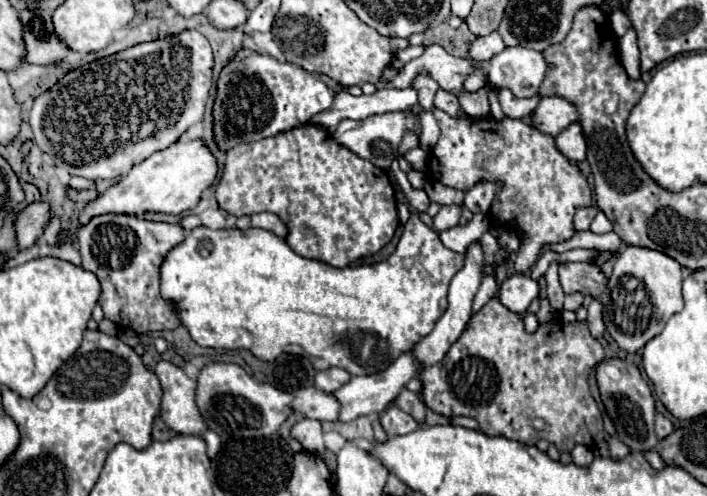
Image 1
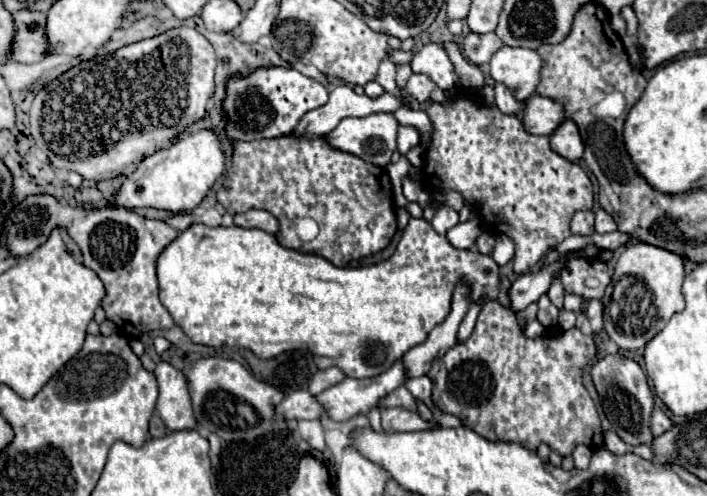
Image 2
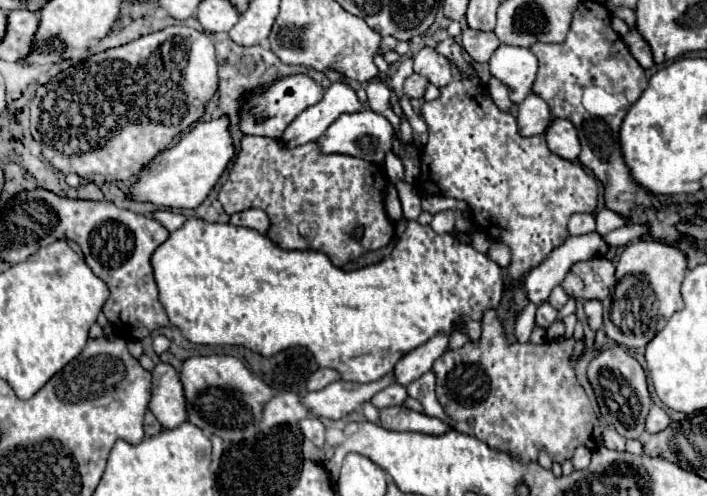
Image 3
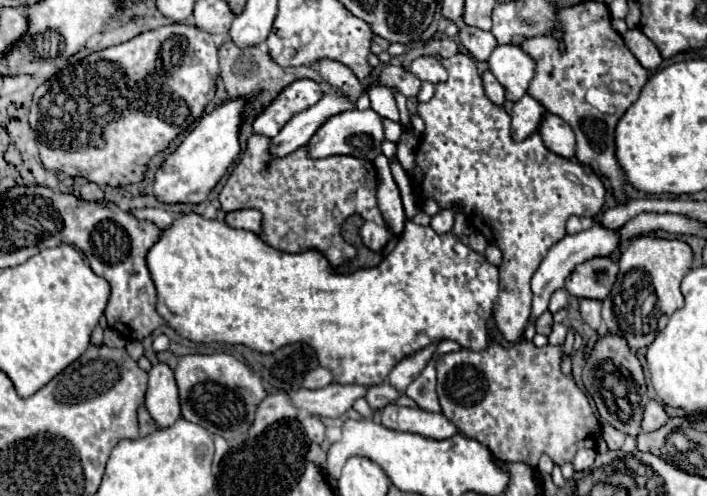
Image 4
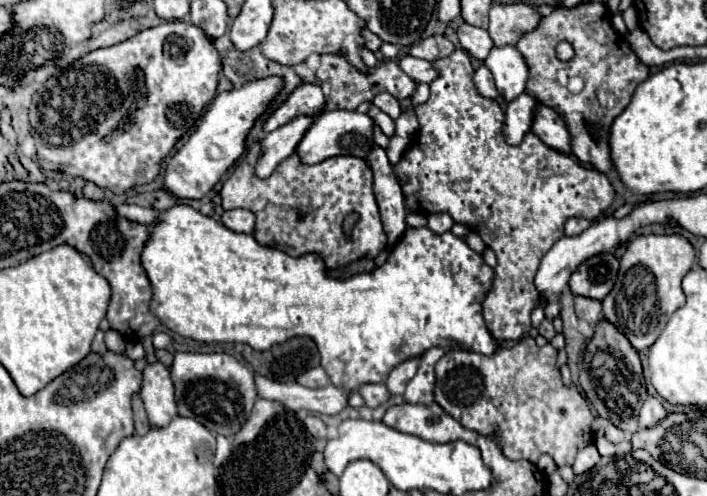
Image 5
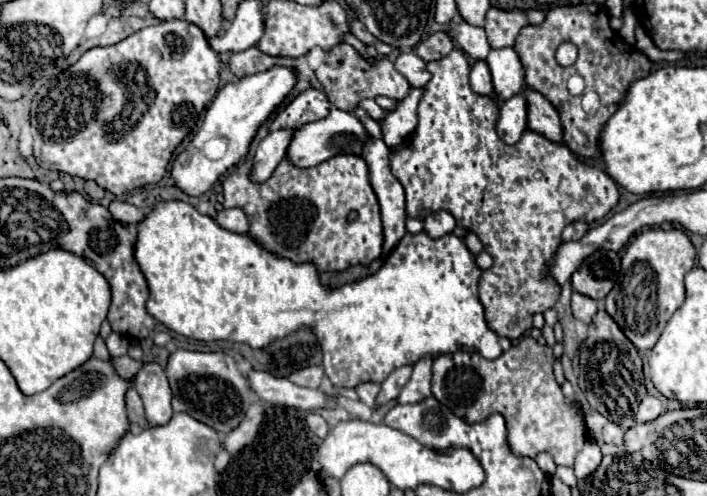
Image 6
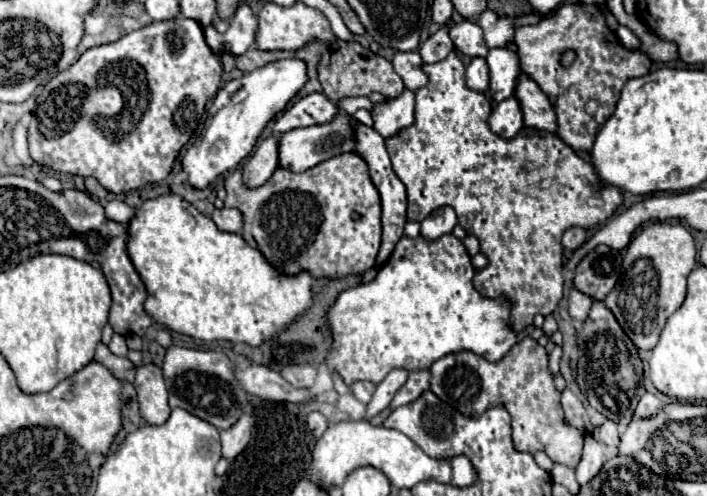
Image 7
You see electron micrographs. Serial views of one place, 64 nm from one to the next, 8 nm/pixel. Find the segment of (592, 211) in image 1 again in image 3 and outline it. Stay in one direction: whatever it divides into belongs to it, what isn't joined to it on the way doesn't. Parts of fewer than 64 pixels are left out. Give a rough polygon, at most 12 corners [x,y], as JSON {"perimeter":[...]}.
{"perimeter":[[574,214],[568,222],[572,236],[596,230],[594,214]]}

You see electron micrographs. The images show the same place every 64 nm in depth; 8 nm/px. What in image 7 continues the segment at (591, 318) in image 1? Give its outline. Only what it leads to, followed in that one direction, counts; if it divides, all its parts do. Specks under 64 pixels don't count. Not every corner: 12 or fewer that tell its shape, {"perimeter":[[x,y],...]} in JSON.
{"perimeter":[[572,286],[568,312],[576,320],[586,320],[592,298]]}

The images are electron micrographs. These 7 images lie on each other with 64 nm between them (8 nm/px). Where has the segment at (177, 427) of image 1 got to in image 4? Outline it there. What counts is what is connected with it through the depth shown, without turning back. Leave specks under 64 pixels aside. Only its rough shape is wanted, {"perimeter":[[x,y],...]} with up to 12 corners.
{"perimeter":[[148,372],[144,406],[160,428],[180,418],[174,372]]}

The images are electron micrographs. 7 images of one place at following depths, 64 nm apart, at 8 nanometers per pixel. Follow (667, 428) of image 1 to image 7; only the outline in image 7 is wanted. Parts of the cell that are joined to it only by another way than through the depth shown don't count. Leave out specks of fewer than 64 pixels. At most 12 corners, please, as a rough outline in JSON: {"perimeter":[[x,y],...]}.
{"perimeter":[[646,392],[640,398],[634,418],[654,416],[662,400]]}

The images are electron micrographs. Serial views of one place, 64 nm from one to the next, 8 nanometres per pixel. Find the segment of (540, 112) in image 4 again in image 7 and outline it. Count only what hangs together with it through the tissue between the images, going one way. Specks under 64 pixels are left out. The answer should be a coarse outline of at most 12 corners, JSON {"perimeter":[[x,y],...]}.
{"perimeter":[[514,96],[492,108],[488,124],[494,134],[514,138],[524,126]]}

